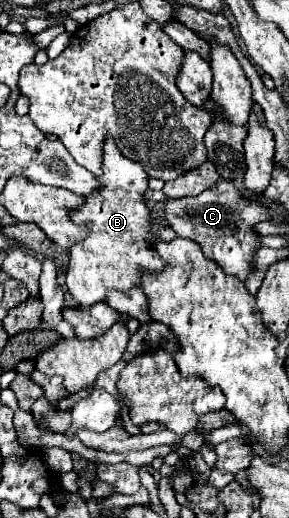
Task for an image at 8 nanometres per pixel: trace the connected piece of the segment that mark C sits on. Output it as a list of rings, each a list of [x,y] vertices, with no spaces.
[[[220,179],[212,189],[206,189],[196,197],[168,199],[164,203],[164,219],[178,237],[196,241],[202,247],[202,253],[218,263],[228,275],[246,281],[252,271],[252,255],[260,247],[260,235],[254,231],[254,225],[272,221],[272,215],[262,203],[242,195],[232,179]]]

